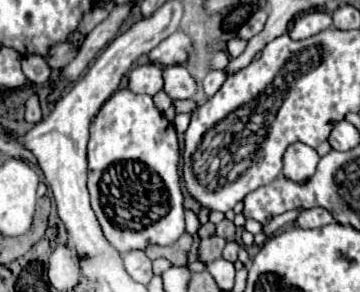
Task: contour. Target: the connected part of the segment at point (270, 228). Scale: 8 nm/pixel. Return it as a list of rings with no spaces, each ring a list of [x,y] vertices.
[[[295,209],[274,217],[270,222],[263,226],[265,234],[270,237],[274,235],[283,225],[294,221],[303,209]]]

